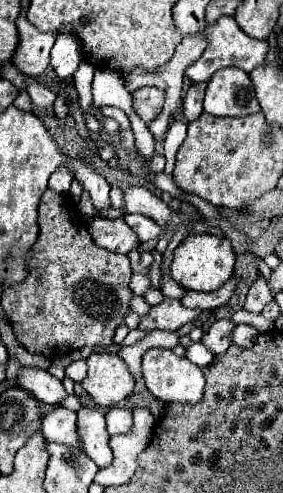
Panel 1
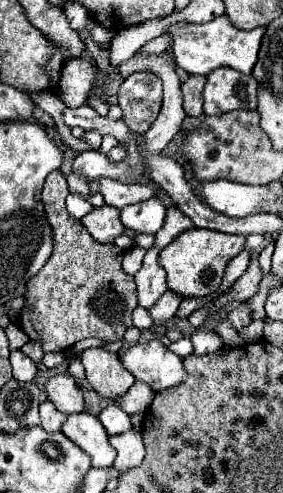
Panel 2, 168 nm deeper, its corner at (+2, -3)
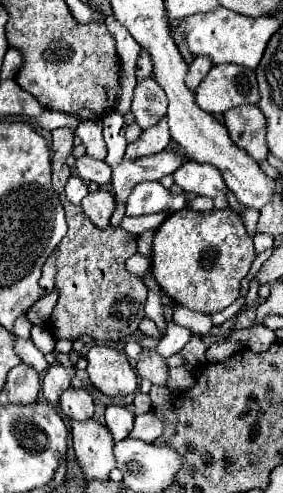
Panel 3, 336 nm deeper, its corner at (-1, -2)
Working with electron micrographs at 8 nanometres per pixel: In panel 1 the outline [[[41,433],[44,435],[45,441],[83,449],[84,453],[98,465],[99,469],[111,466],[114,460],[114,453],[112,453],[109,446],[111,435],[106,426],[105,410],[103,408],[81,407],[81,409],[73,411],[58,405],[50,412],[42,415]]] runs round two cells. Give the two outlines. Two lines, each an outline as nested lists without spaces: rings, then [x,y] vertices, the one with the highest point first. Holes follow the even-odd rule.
[[[62,405],[46,412],[41,417],[41,433],[45,441],[82,449],[77,434],[76,420],[77,411],[66,409]]]
[[[81,407],[77,410],[76,428],[84,453],[99,469],[111,466],[114,453],[109,446],[111,435],[106,426],[105,410]]]

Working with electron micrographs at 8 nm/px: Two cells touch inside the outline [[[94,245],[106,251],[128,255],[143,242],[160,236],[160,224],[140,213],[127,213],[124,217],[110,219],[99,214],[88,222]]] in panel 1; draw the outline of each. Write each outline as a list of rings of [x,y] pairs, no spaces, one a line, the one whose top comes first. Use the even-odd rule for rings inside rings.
[[[127,213],[124,220],[134,230],[135,235],[138,235],[140,243],[158,238],[163,231],[160,224],[140,213]]]
[[[99,214],[88,222],[87,227],[94,245],[109,252],[128,255],[128,252],[141,244],[138,235],[126,224],[124,217],[111,220]]]

